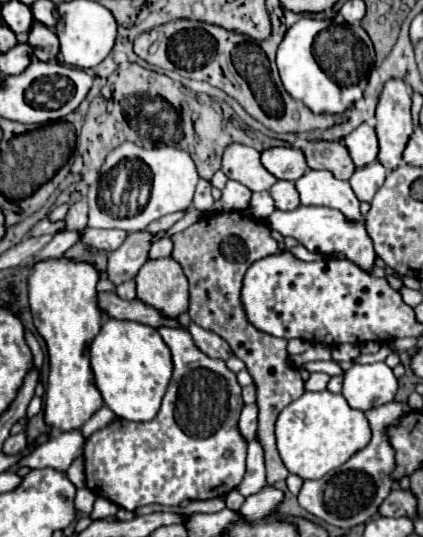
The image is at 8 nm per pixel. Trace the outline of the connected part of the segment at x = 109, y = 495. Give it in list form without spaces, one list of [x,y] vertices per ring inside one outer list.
[[[158,327],[164,343],[172,351],[174,375],[170,379],[168,391],[162,399],[158,415],[148,423],[134,423],[116,419],[104,429],[96,431],[84,445],[86,463],[86,487],[122,509],[134,511],[142,505],[158,503],[164,507],[178,507],[182,501],[190,499],[212,499],[222,497],[238,487],[246,473],[246,441],[238,431],[238,417],[244,407],[236,381],[236,375],[220,359],[204,355],[192,341],[190,333],[182,327]]]

